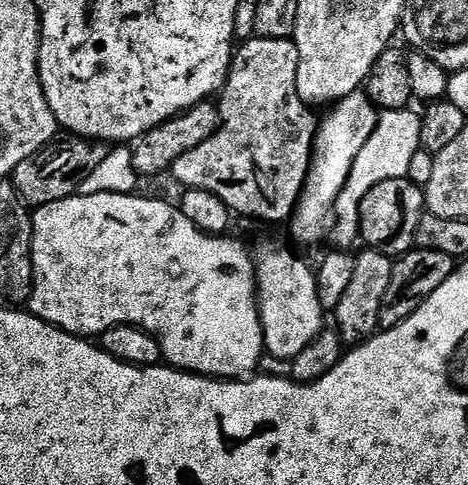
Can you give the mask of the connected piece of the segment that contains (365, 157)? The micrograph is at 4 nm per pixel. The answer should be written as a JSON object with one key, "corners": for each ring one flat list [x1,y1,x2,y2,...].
{"corners":[[412,109,403,111,383,111,379,114,378,123,362,151,358,153,347,183,336,199,336,221,332,240,339,250,351,250,352,245,360,239,360,203,366,193,382,181,402,179,407,176,408,166,414,153,421,148,421,127,423,116]]}

